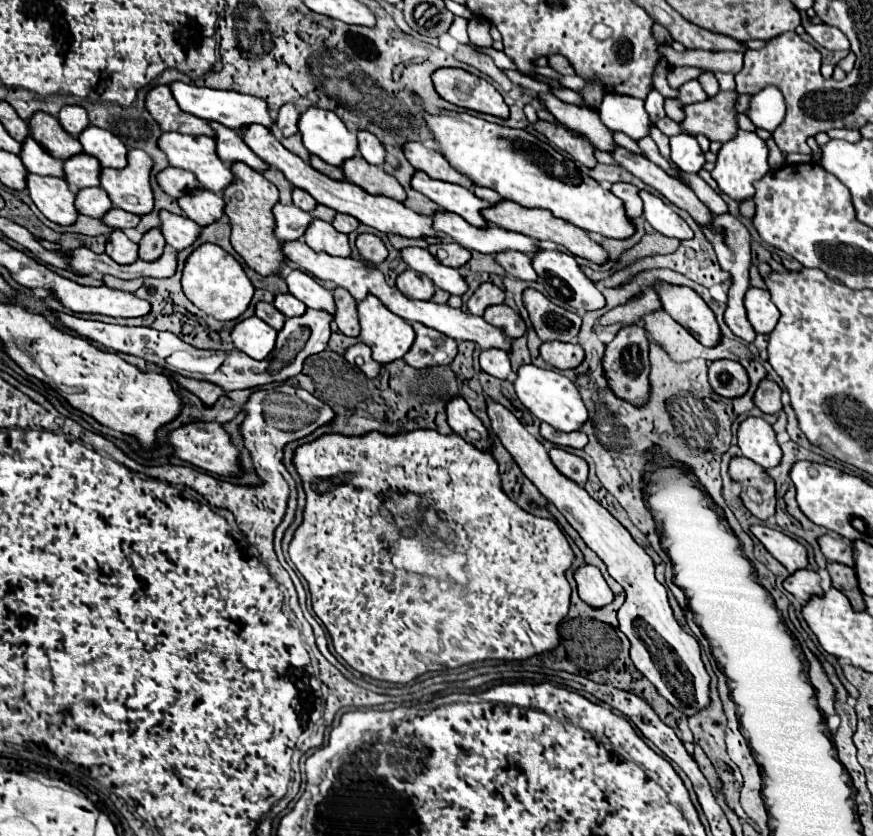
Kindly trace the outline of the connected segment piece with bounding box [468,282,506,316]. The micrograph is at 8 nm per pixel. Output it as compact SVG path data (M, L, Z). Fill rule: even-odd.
M482 282L482 284L476 288L476 292L472 294L470 302L468 302L468 304L472 306L470 312L478 312L478 316L482 316L486 306L502 304L504 298L506 298L506 292L504 292L502 288L498 288L498 286L492 284L492 282Z

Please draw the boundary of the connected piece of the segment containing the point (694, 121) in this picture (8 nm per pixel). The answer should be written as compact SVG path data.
M718 92L704 102L682 106L684 120L680 122L680 128L692 136L704 134L708 140L728 142L738 130L738 112L734 110L736 96L736 92Z

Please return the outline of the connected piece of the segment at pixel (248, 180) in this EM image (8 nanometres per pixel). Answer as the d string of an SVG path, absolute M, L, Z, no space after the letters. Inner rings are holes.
M232 162L230 164L234 182L224 188L224 212L230 218L232 224L232 246L234 250L244 258L246 266L256 270L262 276L270 276L278 272L284 254L282 254L282 244L274 236L274 216L272 216L272 206L278 202L278 188L268 182L258 170L252 170L244 162Z

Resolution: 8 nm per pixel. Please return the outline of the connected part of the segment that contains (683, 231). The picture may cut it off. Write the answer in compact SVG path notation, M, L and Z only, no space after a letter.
M640 190L640 198L644 202L644 218L656 232L670 236L670 238L678 238L678 240L692 238L694 232L690 230L690 226L658 196L646 190Z

